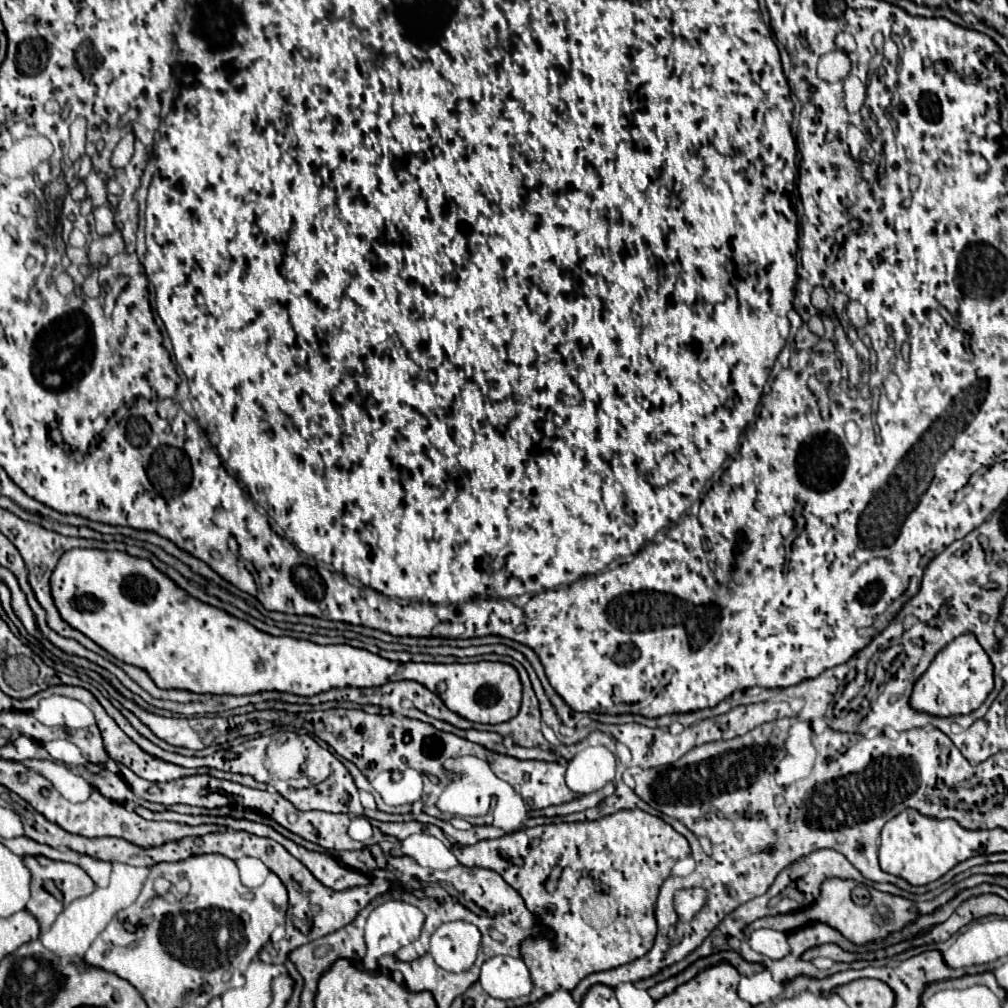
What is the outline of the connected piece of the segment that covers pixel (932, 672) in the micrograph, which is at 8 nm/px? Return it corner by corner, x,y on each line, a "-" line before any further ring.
973,633
959,635
945,649
941,649
925,675
915,683
911,703
919,711
927,711
935,717
967,715
975,711
993,689
993,663
985,649
979,645

